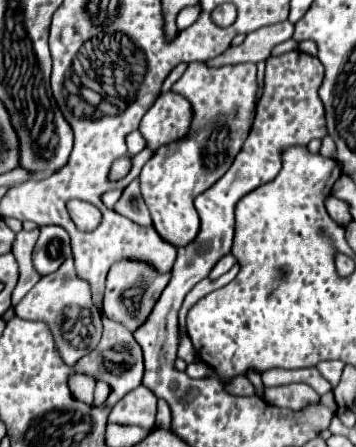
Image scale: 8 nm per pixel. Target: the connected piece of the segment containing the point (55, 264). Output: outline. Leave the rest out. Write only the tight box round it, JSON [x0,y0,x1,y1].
[33,225,71,275]

